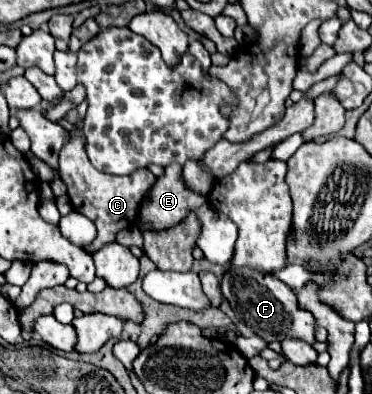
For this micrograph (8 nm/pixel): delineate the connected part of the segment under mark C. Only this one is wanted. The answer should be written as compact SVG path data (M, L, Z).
M83 137L83 151L73 141L63 145L63 149L59 153L59 171L61 171L61 179L67 183L73 209L77 213L85 215L87 219L91 219L97 227L97 237L93 239L93 243L83 247L91 255L95 251L99 251L101 245L113 243L119 231L135 225L135 219L139 217L139 203L141 203L145 191L155 183L155 175L149 169L139 169L139 171L135 171L131 175L123 175L123 177L97 171L89 163L87 151L85 151L85 137Z

